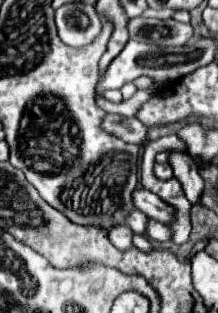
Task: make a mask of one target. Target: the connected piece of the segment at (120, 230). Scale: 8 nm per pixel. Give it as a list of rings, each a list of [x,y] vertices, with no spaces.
[[[117,225],[117,227],[109,229],[109,239],[121,251],[127,251],[129,247],[133,247],[133,231],[125,225]]]

